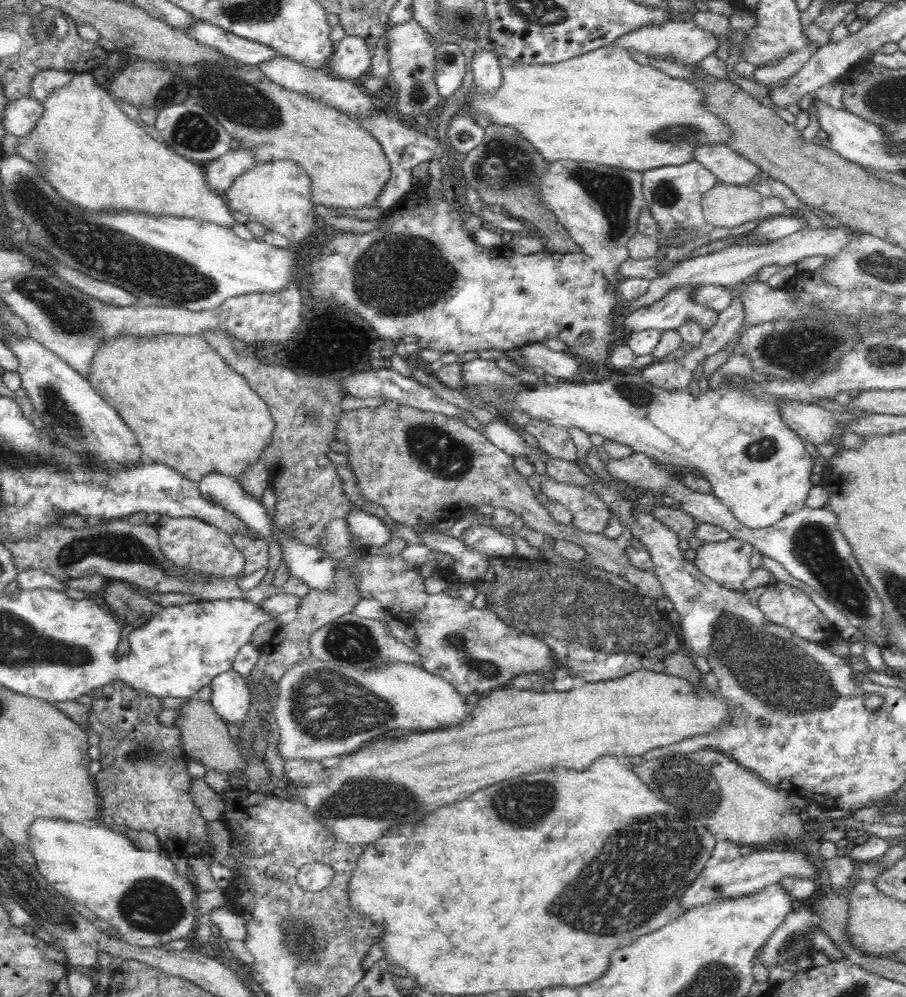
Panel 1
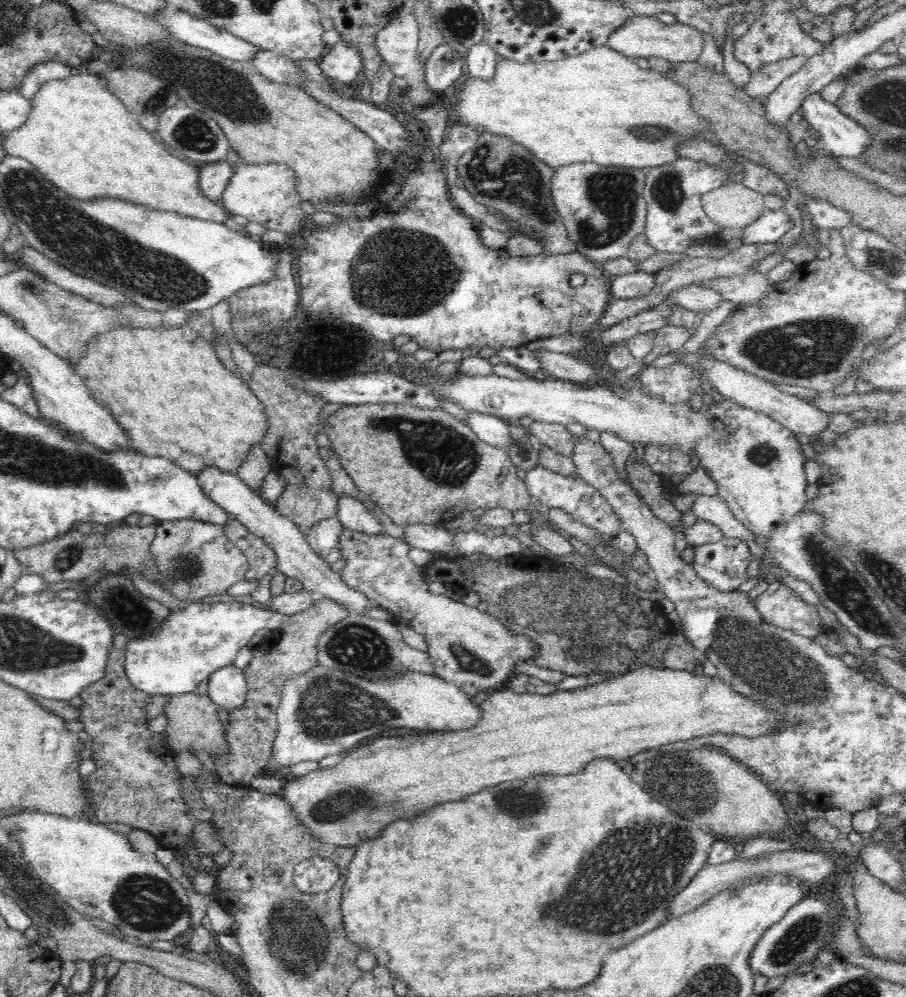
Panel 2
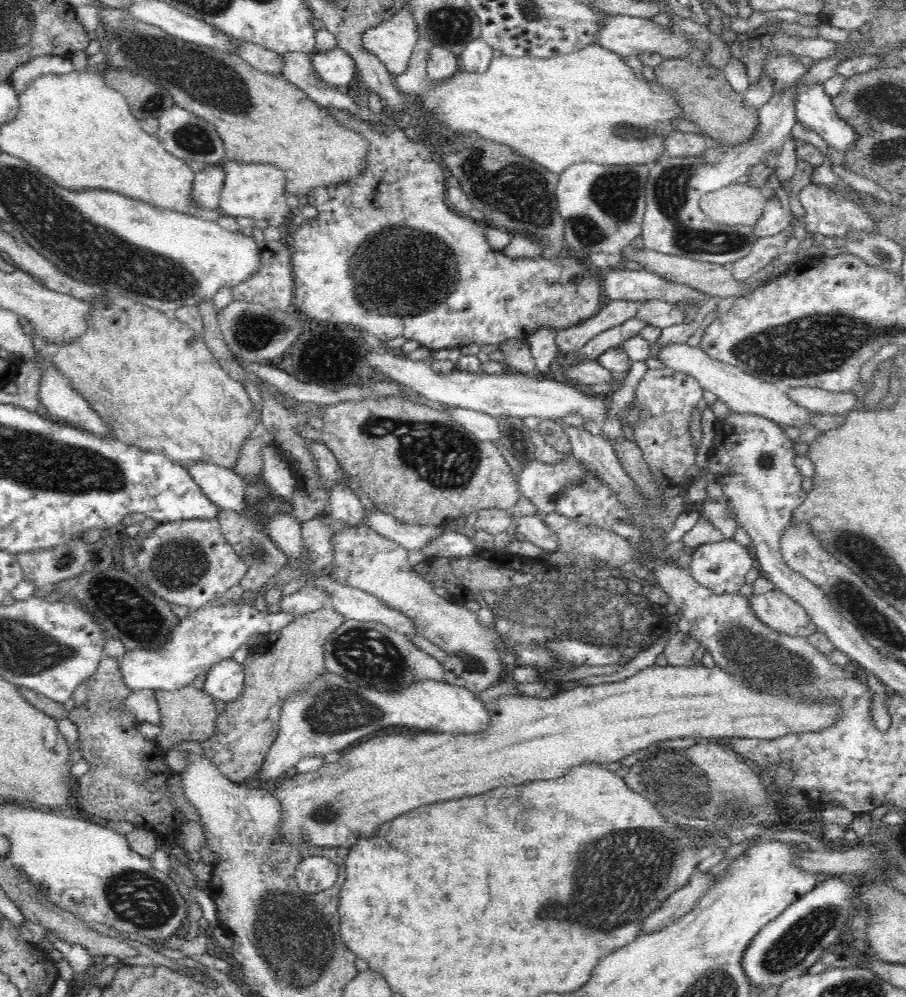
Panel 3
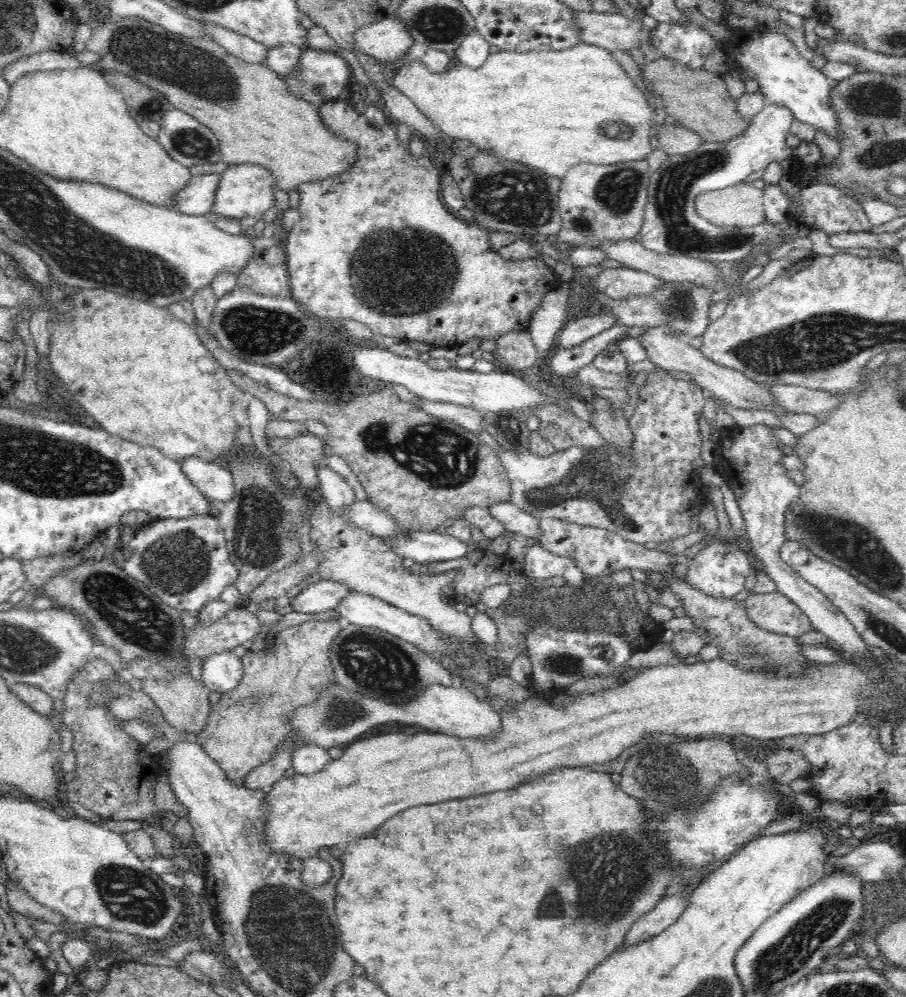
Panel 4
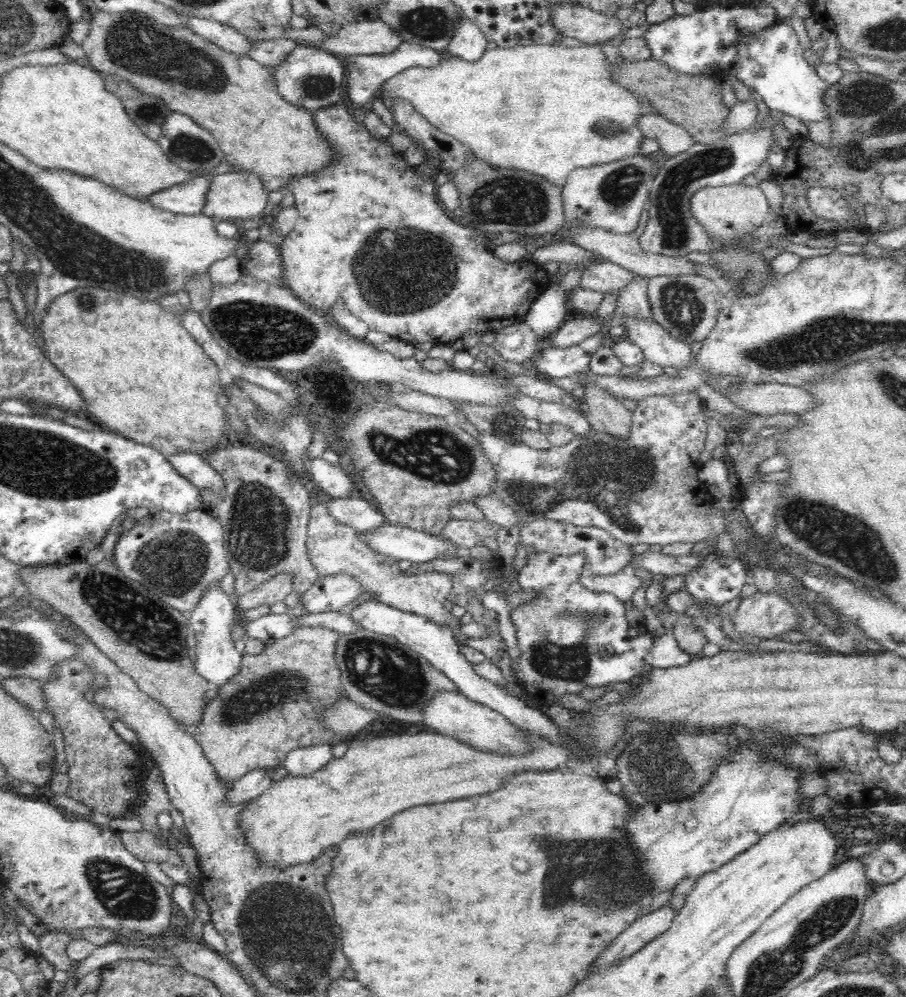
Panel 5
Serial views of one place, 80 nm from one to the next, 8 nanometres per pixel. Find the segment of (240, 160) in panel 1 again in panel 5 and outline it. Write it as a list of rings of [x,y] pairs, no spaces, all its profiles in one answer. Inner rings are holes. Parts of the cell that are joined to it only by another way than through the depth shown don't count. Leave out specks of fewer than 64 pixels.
[[[213,175],[196,176],[176,185],[170,190],[159,192],[150,196],[148,202],[163,208],[168,212],[181,215],[198,215],[204,212],[208,192],[212,186]]]

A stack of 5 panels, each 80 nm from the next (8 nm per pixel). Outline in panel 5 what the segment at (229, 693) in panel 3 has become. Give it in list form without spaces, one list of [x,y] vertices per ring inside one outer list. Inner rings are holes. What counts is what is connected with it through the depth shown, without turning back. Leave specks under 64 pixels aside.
[[[220,587],[210,588],[204,592],[200,604],[187,615],[196,638],[195,668],[206,682],[218,688],[222,688],[232,678],[236,678],[242,666],[243,653],[235,649],[229,637],[230,625],[238,614],[234,601],[235,598],[224,593]]]

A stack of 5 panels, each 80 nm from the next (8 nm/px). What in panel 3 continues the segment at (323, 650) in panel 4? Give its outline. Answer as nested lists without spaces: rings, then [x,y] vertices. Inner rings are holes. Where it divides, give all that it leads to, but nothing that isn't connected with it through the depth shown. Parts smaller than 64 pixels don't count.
[[[330,603],[324,604],[314,612],[307,612],[295,617],[279,630],[278,640],[264,650],[258,650],[240,665],[245,672],[244,692],[234,702],[226,702],[225,708],[216,718],[216,736],[211,740],[200,742],[204,755],[209,761],[218,767],[218,770],[235,783],[250,783],[262,768],[272,743],[276,740],[279,726],[279,714],[288,692],[302,688],[312,676],[318,676],[324,672],[322,644],[347,618],[336,611]]]

